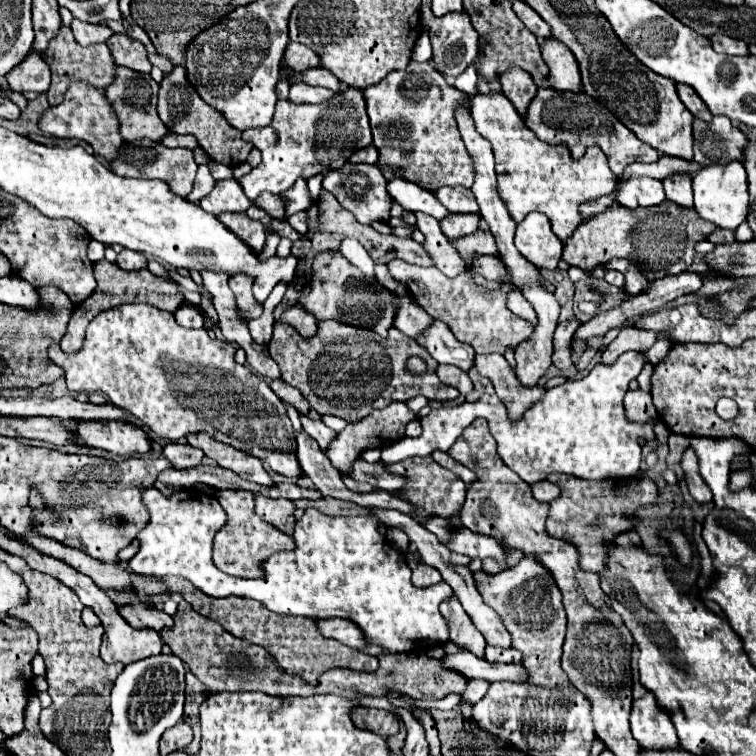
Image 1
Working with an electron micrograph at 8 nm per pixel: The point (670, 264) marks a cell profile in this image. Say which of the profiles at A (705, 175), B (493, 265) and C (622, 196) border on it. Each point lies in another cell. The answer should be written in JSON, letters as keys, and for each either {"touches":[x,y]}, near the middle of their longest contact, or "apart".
{"A":{"touches":[708,221]},"B":"apart","C":{"touches":[639,208]}}

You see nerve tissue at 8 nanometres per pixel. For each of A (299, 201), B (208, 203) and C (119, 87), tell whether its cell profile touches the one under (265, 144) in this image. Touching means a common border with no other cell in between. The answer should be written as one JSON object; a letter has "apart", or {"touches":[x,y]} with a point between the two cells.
{"A":{"touches":[294,185]},"B":{"touches":[244,191]},"C":"apart"}

